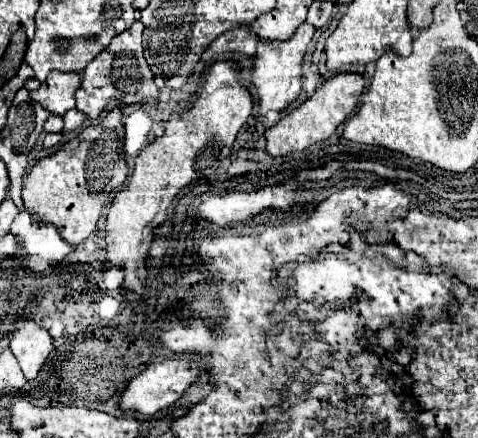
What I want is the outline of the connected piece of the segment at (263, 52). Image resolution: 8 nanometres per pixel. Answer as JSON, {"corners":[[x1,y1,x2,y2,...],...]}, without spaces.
{"corners":[[307,20,295,30,293,38,287,42,259,42,257,54,255,54,255,72,251,76,251,82,257,88,259,100,261,100,261,114,269,114,271,110,281,112,289,102,293,102,301,92,301,64,303,54,307,50,307,44,311,42,315,34,315,26]]}

